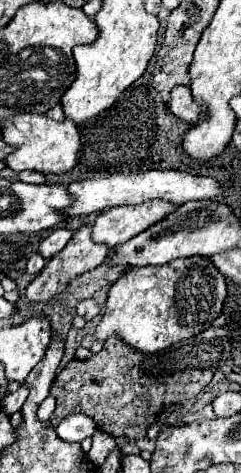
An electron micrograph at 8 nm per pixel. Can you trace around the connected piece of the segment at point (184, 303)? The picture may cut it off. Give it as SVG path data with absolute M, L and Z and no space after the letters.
M193 256L173 260L165 266L129 268L109 288L105 314L95 330L97 340L107 340L111 334L119 334L127 344L145 354L161 352L175 342L207 330L219 316L225 296L225 278L209 258Z

